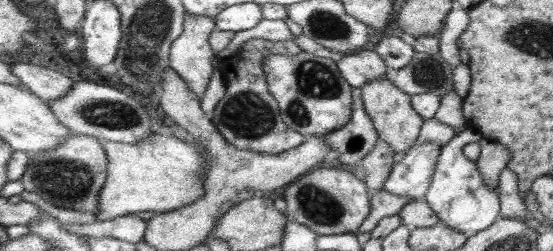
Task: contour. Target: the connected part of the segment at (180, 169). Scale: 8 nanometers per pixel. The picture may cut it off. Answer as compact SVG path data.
M153 133L135 144L100 140L107 155L106 181L98 194L97 221L137 212L172 211L200 199L205 192L204 156L196 144Z

